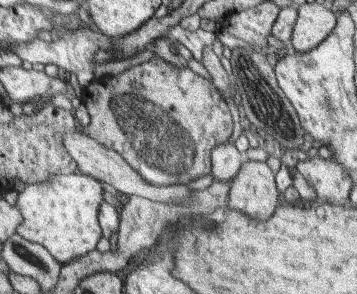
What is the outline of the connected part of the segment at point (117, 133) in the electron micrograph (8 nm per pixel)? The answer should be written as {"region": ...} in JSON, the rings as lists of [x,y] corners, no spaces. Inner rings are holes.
{"region":[[[154,56],[148,62],[131,67],[117,76],[94,79],[90,86],[83,88],[80,98],[88,109],[91,123],[82,127],[82,132],[89,136],[89,138],[93,138],[95,141],[105,146],[105,148],[116,151],[129,163],[131,168],[153,185],[166,189],[169,185],[185,186],[191,181],[211,174],[211,151],[213,151],[213,148],[217,145],[226,144],[233,132],[233,118],[231,117],[231,112],[229,111],[229,107],[227,107],[227,103],[223,102],[221,96],[217,94],[218,90],[215,90],[215,87],[216,86],[213,86],[208,79],[199,78],[199,75],[193,74],[191,69],[172,66],[172,64],[168,64],[168,62]]]}

